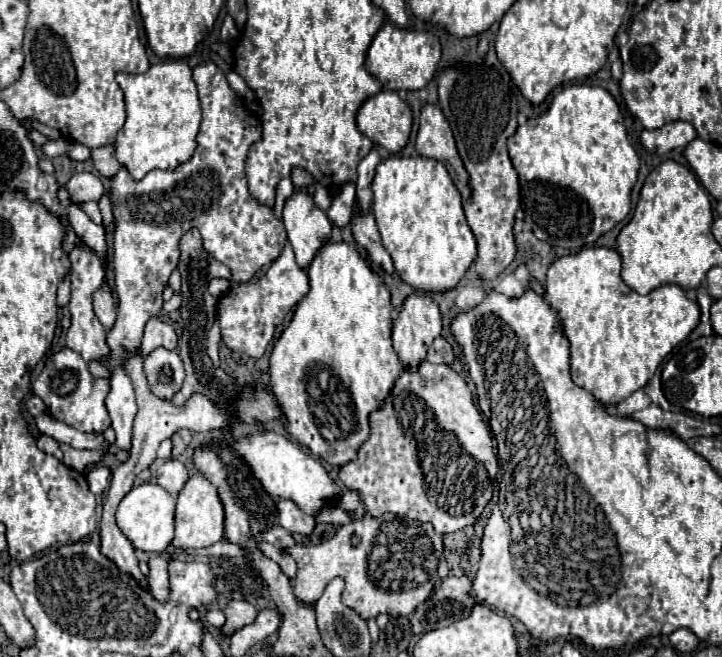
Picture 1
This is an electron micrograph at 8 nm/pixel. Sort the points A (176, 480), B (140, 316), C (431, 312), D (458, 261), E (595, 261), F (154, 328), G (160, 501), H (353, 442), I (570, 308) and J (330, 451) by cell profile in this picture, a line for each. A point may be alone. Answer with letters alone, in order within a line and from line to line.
A
B
C
D
E I
F
G
H J

